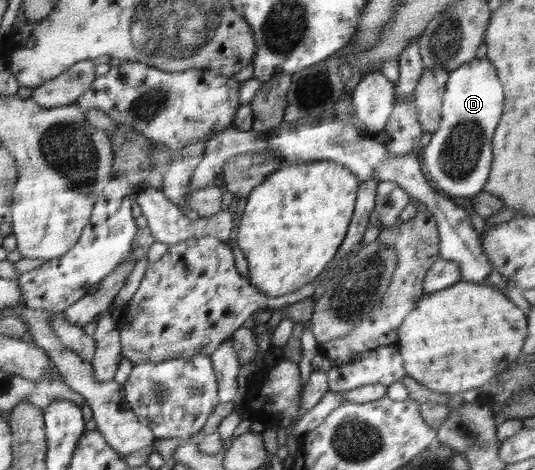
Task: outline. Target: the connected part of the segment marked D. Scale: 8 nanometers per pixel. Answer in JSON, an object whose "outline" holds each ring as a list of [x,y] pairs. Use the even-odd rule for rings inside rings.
{"outline":[[[487,58],[474,59],[468,64],[463,64],[449,73],[441,107],[441,122],[436,132],[432,134],[430,144],[418,152],[423,161],[422,168],[428,172],[428,181],[433,183],[436,189],[443,190],[449,198],[455,196],[474,197],[486,184],[492,164],[492,136],[494,128],[498,126],[498,120],[504,110],[504,92],[502,84],[496,76],[496,68],[488,62]],[[486,144],[486,156],[480,156],[482,148]]]}

